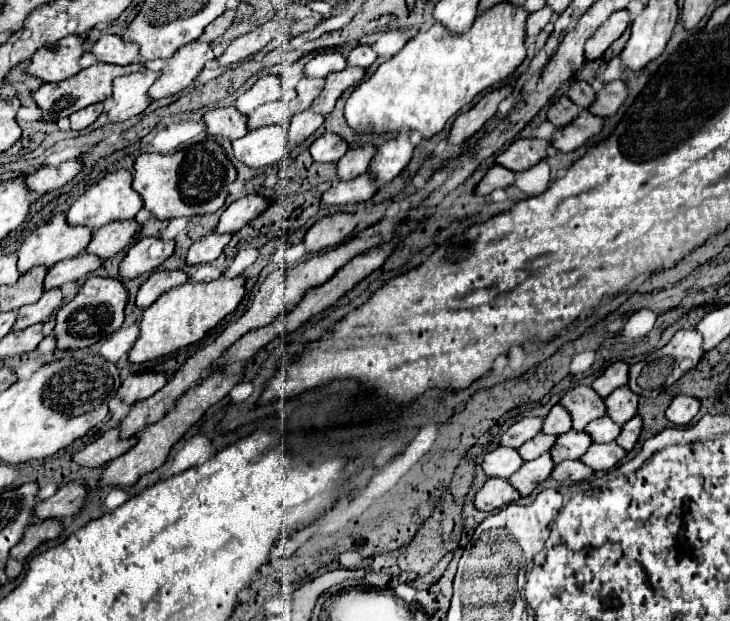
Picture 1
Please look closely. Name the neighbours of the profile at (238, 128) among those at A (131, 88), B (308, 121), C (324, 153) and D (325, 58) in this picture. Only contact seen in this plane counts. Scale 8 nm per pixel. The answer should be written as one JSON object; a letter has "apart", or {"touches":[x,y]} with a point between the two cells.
{"A":"apart","B":"apart","C":"apart","D":"apart"}

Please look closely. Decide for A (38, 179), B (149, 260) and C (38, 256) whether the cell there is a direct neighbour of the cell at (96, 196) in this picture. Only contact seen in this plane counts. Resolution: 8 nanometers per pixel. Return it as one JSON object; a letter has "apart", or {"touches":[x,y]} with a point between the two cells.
{"A":"apart","B":"apart","C":{"touches":[77,224]}}

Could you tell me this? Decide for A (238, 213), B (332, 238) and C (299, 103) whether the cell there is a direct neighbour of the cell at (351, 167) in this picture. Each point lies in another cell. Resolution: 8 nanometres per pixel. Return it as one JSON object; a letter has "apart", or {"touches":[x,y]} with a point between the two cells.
{"A":"apart","B":"apart","C":"apart"}

